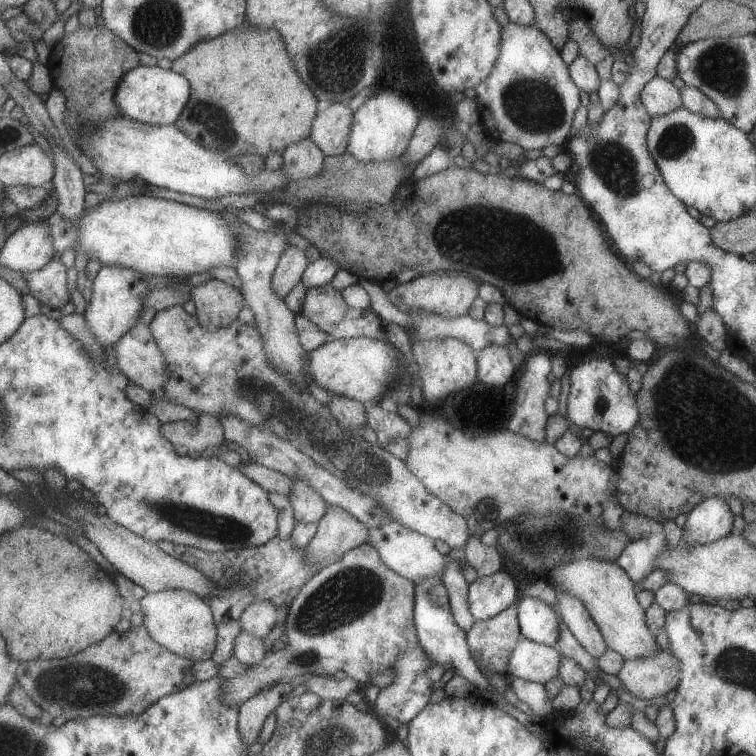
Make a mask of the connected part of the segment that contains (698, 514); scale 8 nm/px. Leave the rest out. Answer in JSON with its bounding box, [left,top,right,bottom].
[682,496,736,544]

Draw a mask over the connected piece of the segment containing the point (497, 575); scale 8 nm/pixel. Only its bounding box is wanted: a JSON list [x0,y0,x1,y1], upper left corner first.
[468,571,519,620]

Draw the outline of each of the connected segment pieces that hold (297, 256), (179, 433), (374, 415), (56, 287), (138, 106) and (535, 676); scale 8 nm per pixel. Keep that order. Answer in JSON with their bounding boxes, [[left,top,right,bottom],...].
[[275,245,309,300],[163,414,227,452],[368,403,412,461],[26,260,72,309],[116,66,193,126],[508,638,561,684]]

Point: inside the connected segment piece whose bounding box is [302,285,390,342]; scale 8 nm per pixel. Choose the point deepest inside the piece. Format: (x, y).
(328, 307)

